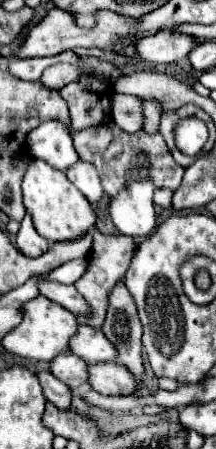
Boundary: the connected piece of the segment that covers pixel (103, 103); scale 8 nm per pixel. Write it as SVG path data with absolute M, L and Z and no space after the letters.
M81 78L60 90L68 104L71 128L91 128L101 122L111 122L109 94L113 88L95 78Z

